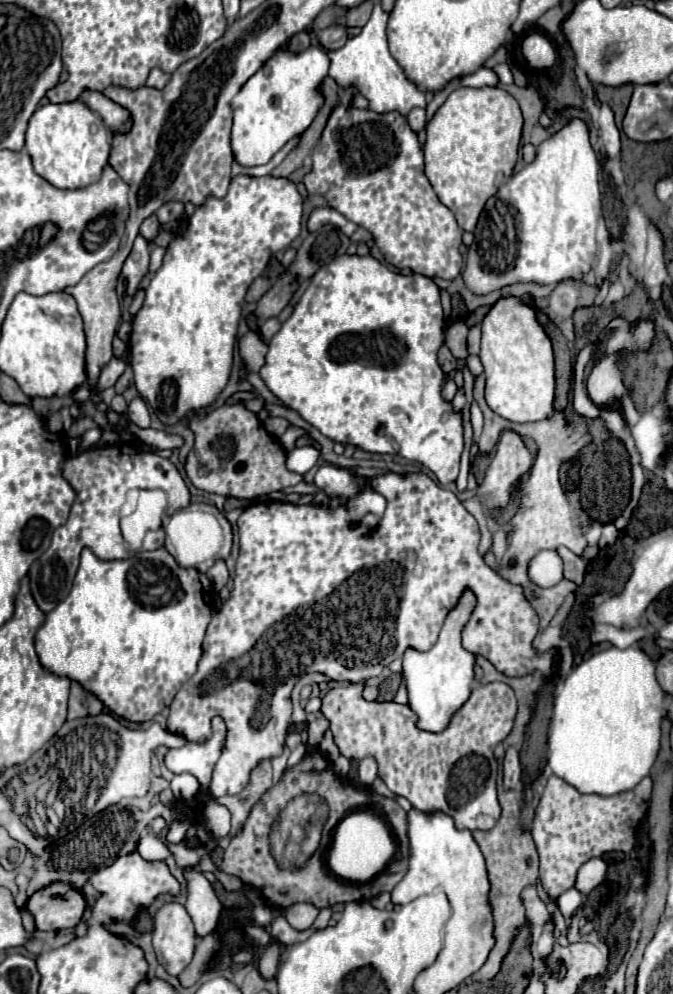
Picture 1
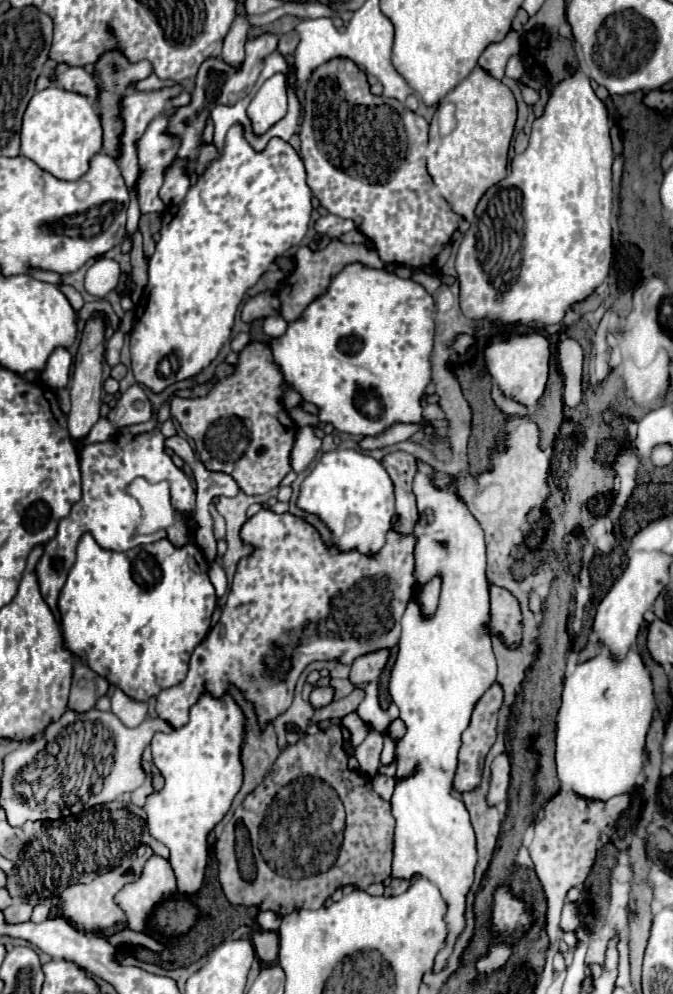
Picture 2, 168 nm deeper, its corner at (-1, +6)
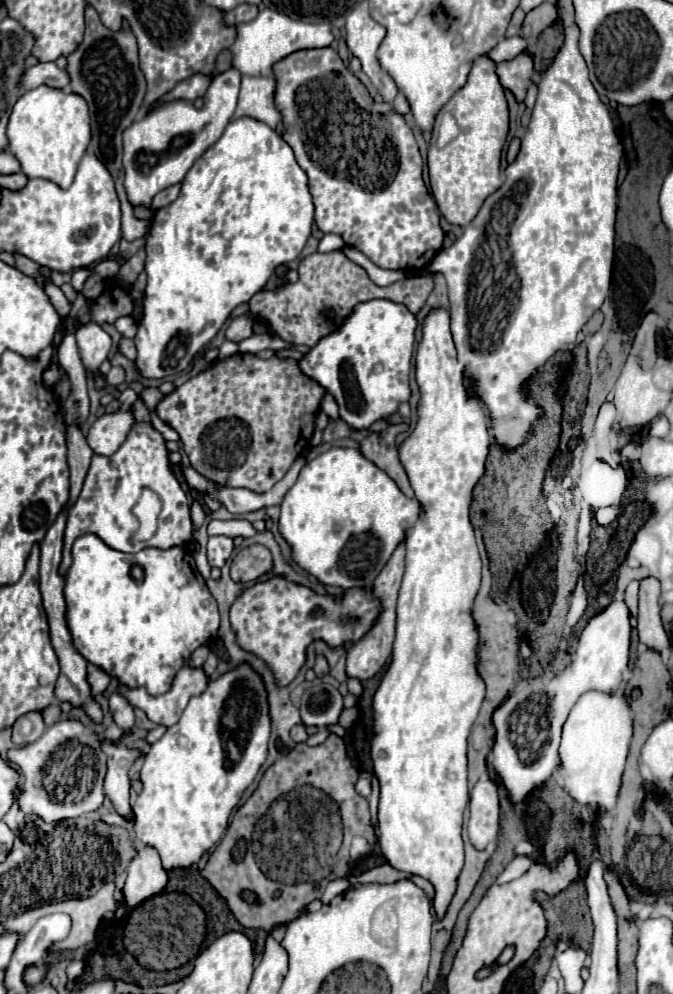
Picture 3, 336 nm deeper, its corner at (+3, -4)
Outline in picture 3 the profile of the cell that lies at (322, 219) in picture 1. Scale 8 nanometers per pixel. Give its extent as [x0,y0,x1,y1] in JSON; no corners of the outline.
[319,233,343,253]

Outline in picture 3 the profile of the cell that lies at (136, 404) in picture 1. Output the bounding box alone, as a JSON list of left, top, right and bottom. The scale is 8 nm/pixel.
[87,389,137,455]

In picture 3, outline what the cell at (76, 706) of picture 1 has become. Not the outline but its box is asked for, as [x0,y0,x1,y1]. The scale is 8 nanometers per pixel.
[87,665,109,697]

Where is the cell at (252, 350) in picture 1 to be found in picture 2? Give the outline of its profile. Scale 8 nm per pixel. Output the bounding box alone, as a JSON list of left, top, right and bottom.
[171,341,297,495]

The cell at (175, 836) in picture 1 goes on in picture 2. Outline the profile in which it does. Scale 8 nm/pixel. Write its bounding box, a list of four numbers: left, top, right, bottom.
[145,693,245,895]

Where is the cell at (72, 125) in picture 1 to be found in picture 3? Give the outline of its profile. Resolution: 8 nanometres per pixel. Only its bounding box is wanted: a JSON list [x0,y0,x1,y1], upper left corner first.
[7,85,91,189]

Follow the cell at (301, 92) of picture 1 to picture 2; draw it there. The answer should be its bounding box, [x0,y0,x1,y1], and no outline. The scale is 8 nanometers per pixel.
[247,75,287,135]

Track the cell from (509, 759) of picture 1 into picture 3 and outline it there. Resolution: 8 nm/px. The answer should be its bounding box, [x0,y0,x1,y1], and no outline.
[469,779,499,849]

